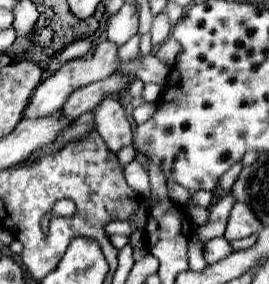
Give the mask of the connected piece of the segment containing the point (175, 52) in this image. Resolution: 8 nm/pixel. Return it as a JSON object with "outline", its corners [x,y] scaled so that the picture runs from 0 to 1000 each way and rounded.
{"outline":[[[621,134],[621,141],[591,162],[591,176],[584,176],[584,204],[606,211],[606,218],[621,218],[621,225],[643,225],[643,218],[651,218],[651,197],[665,197],[665,183],[673,183],[665,148],[643,141],[643,134]]]}

